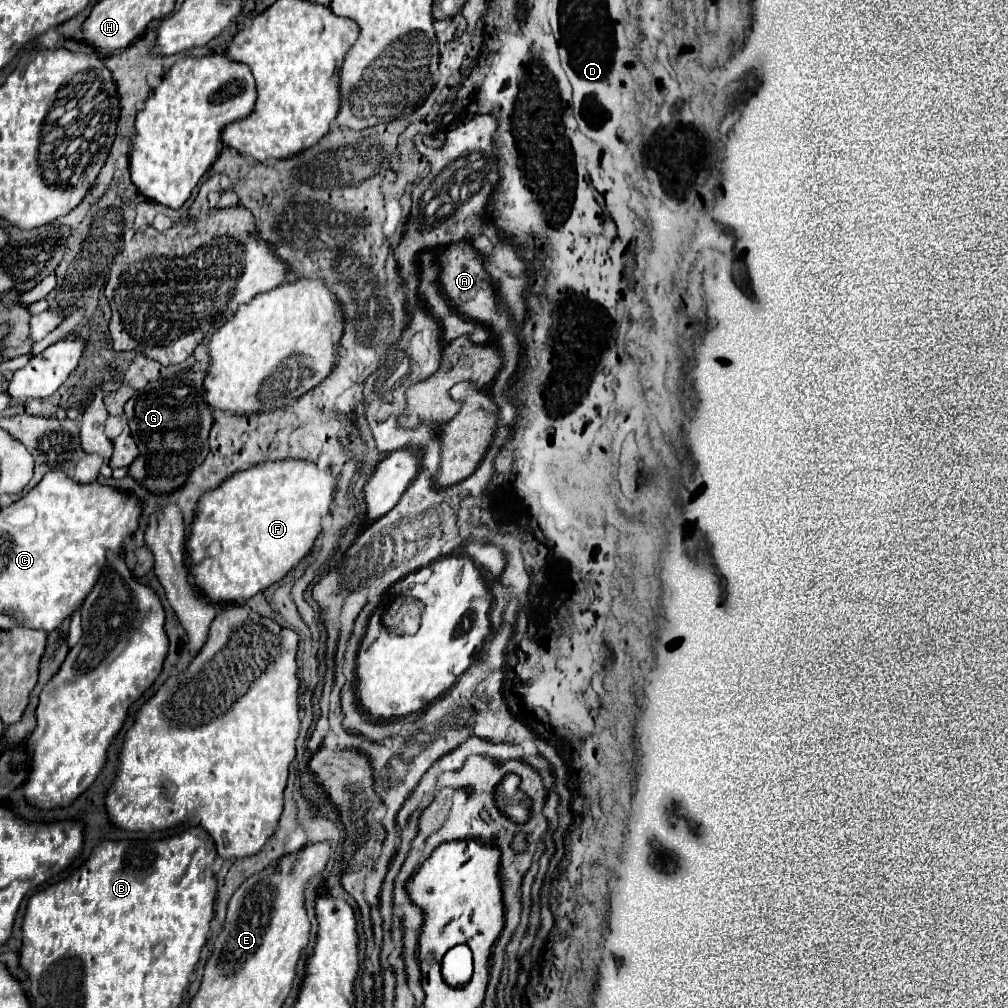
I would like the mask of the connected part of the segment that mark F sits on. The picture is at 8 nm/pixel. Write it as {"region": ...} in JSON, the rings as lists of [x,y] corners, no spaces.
{"region":[[[292,458],[290,460],[278,460],[278,462],[264,462],[264,464],[258,464],[254,468],[236,472],[234,476],[230,476],[230,480],[224,480],[224,484],[214,488],[214,492],[208,492],[206,496],[200,498],[198,510],[196,510],[196,518],[194,518],[194,526],[192,526],[192,532],[190,532],[190,540],[186,542],[188,564],[190,564],[190,574],[194,576],[194,584],[198,584],[198,588],[202,588],[202,592],[206,592],[206,596],[210,596],[210,600],[214,600],[216,604],[222,604],[222,602],[242,602],[242,600],[248,600],[248,598],[256,596],[258,592],[264,592],[268,586],[280,582],[314,548],[314,542],[316,542],[316,538],[322,532],[322,518],[330,512],[330,504],[334,500],[336,486],[338,486],[338,476],[332,472],[332,468],[320,470],[314,462],[292,460]]]}

